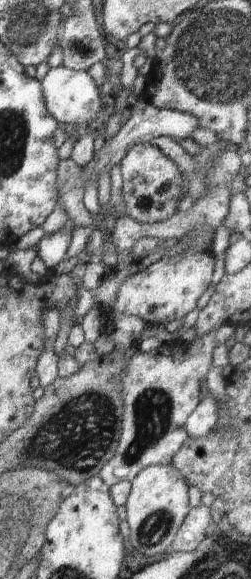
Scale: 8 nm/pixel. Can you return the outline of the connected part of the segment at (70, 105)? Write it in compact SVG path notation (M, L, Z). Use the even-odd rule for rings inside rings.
M64 65L51 68L43 78L41 87L48 112L68 130L94 123L103 108L99 87L86 70L75 71Z

